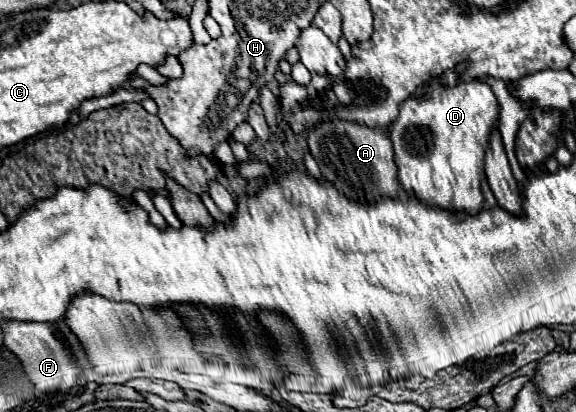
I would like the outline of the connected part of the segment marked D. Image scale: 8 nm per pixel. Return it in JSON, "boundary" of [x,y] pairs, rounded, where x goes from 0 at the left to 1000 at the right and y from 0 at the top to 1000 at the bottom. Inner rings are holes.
{"boundary":[[[837,194],[799,199],[785,214],[767,214],[750,199],[750,209],[736,223],[736,238],[712,238],[694,252],[694,277],[688,296],[674,311],[674,335],[681,345],[684,388],[691,403],[691,442],[708,471],[719,471],[729,490],[740,490],[743,500],[826,524],[837,510],[833,437],[840,422],[840,369],[847,359],[851,316],[865,301],[861,233]]]}

